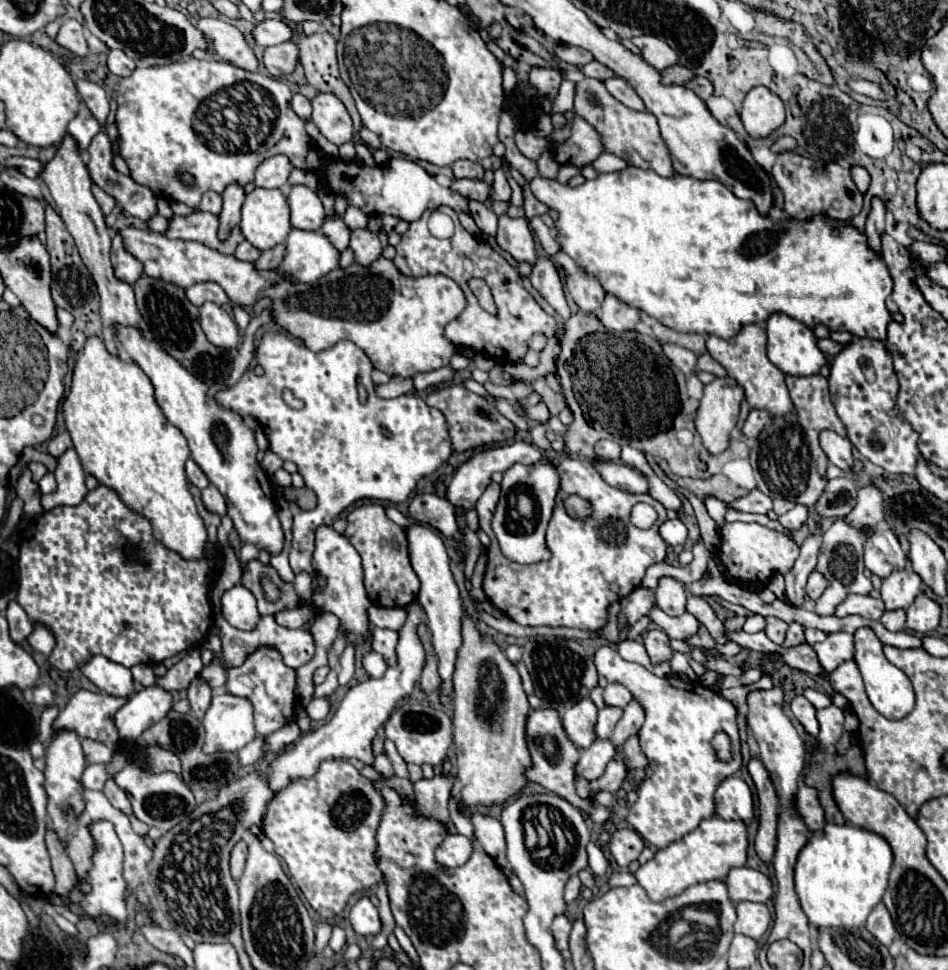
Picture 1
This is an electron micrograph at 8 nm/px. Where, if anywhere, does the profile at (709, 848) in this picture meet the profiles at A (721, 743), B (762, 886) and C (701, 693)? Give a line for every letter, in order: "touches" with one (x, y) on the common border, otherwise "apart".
A: apart
B: touches (732, 868)
C: touches (687, 833)

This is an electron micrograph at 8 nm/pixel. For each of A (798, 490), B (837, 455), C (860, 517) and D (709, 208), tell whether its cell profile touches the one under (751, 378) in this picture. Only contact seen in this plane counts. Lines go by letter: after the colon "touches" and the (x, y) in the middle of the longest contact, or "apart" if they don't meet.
A: touches (789, 398)
B: apart
C: apart
D: touches (736, 334)

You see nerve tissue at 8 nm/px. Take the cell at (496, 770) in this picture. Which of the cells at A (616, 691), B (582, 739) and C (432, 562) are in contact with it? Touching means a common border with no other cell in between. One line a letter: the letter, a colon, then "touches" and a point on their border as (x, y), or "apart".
A: apart
B: apart
C: touches (456, 654)

